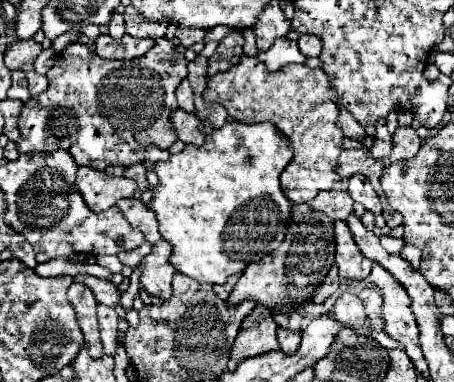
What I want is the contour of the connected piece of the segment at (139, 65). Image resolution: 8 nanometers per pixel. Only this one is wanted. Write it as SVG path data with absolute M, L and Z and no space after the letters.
M178 38L156 40L146 56L136 60L102 60L92 54L88 46L80 42L72 42L64 52L56 56L56 64L48 70L46 78L50 86L38 98L32 98L24 104L22 114L18 118L20 140L16 142L20 152L54 152L58 148L72 154L78 166L90 166L94 170L104 170L108 166L132 166L144 160L146 146L154 144L158 148L170 148L176 142L176 132L172 132L172 124L168 124L170 114L178 108L174 90L188 76L188 60L184 56L184 46Z

